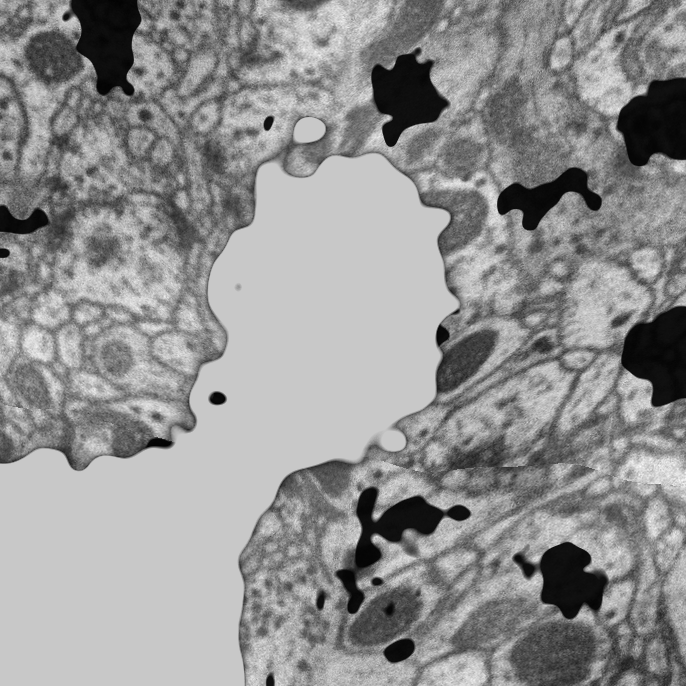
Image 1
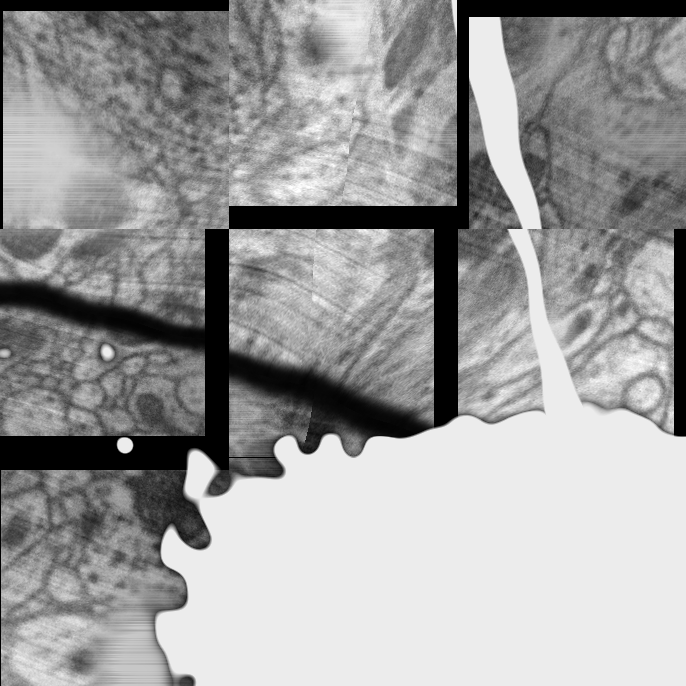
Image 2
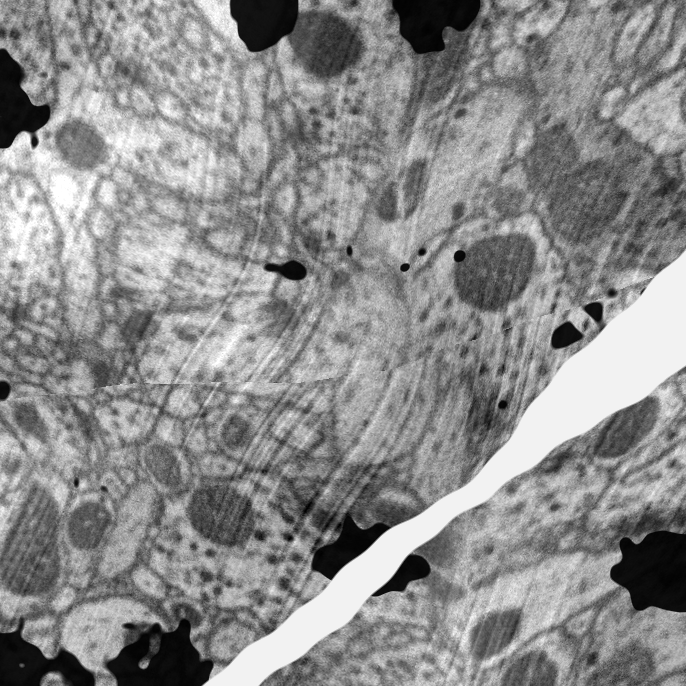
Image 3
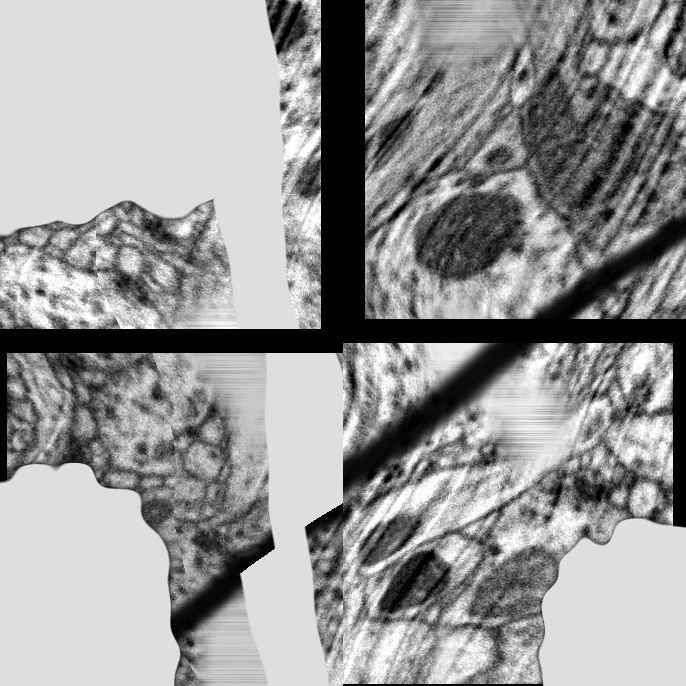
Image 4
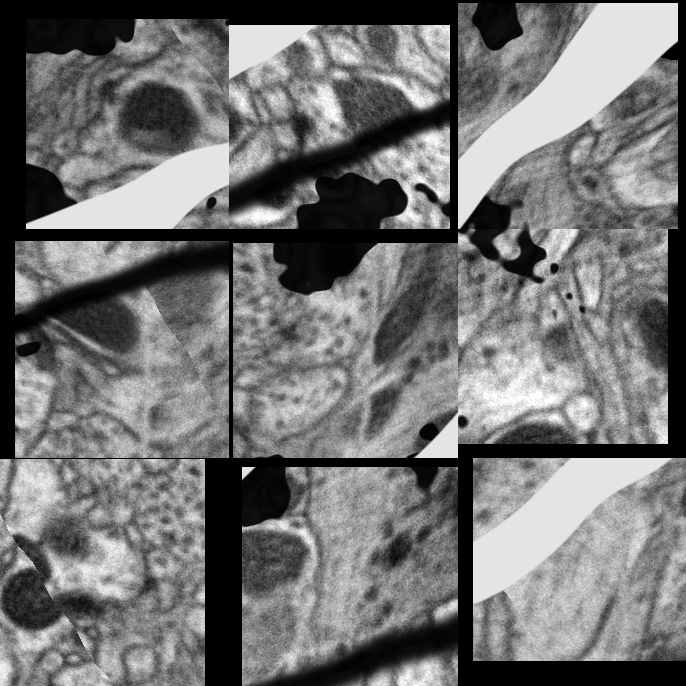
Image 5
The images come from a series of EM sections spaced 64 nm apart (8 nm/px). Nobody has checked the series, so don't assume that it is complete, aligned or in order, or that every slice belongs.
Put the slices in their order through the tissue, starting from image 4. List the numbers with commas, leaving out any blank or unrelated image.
4, 3, 1, 5, 2

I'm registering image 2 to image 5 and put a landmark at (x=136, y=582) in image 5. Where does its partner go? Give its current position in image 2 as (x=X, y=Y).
(x=172, y=215)

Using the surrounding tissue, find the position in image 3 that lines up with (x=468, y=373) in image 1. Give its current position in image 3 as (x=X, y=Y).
(x=635, y=437)

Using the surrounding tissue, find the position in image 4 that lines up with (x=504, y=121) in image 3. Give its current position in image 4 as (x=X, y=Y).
(x=503, y=65)

